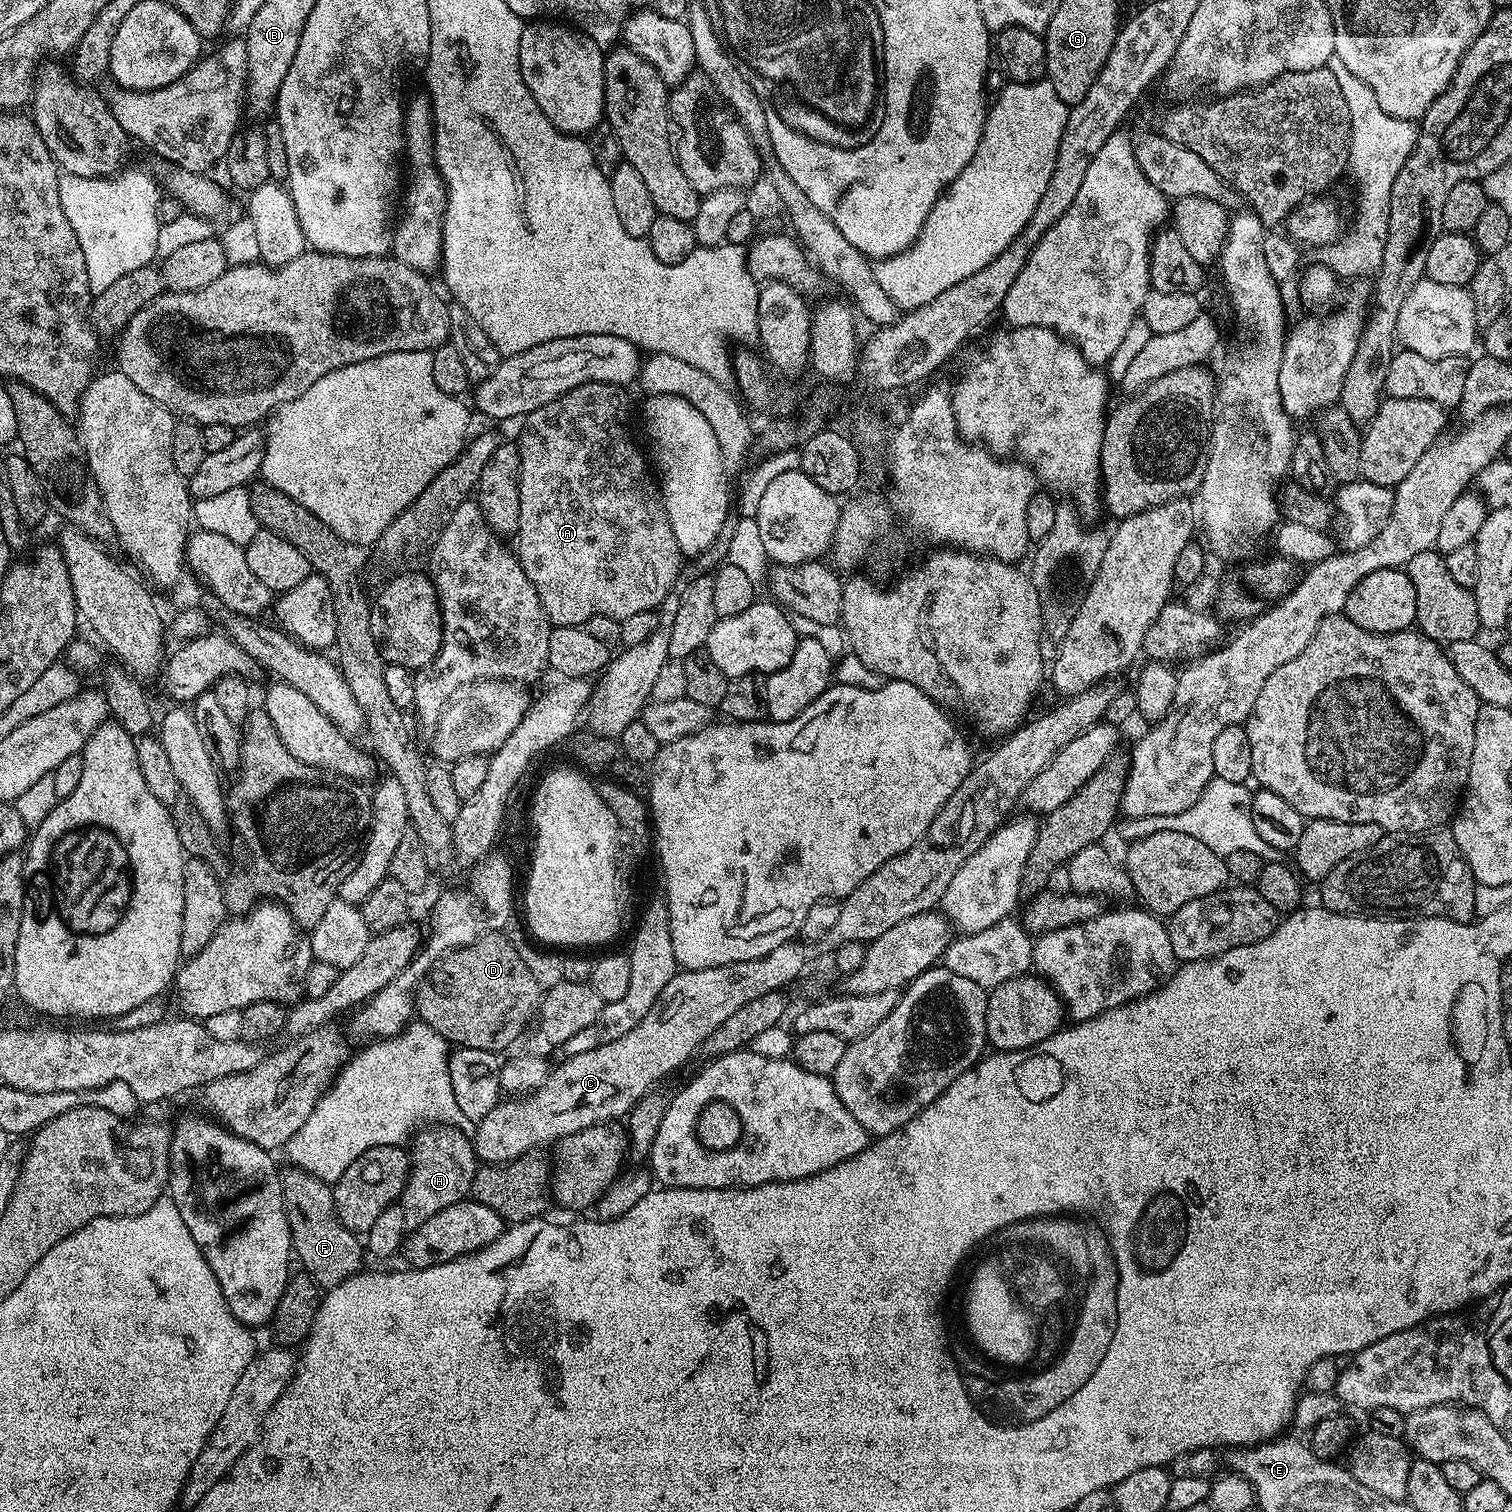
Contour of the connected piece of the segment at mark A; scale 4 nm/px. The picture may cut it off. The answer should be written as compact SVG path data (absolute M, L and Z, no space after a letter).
M590 382L589 384L583 384L582 386L574 386L574 390L570 390L569 392L562 394L560 397L554 398L553 401L547 402L544 406L539 406L538 409L524 416L522 420L524 425L520 428L520 440L518 439L518 447L520 450L520 513L518 514L518 526L514 533L514 541L516 540L516 544L514 543L514 551L519 559L520 565L522 566L522 570L526 574L526 578L530 578L530 582L534 586L534 590L542 602L545 614L548 615L548 619L556 626L561 624L582 626L587 620L594 618L595 616L609 616L610 618L620 621L622 618L626 618L626 614L639 614L642 610L651 612L659 609L660 604L668 595L670 595L673 589L675 589L672 587L675 586L676 579L680 576L680 560L682 561L682 553L678 546L678 538L674 538L674 530L670 530L670 518L666 514L664 498L660 495L657 481L654 479L653 473L650 471L649 461L646 459L646 456L646 461L644 461L644 456L640 453L639 446L632 441L632 432L628 429L628 396L624 392L627 391L625 391L621 385L607 384L606 382Z

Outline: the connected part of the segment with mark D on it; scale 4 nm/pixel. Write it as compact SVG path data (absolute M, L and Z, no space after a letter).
M489 934L480 937L470 946L465 948L457 948L455 952L449 952L443 960L437 963L436 967L416 985L414 989L414 1012L418 1017L419 1023L430 1026L434 1030L438 1030L438 1034L442 1034L449 1045L459 1046L461 1048L473 1048L474 1050L490 1050L497 1054L503 1053L503 1048L508 1048L520 1035L524 1032L524 1027L528 1023L533 1023L534 1017L537 1015L542 999L542 989L538 982L534 980L526 963L522 962L522 952L517 945L513 944L511 939L504 934Z

